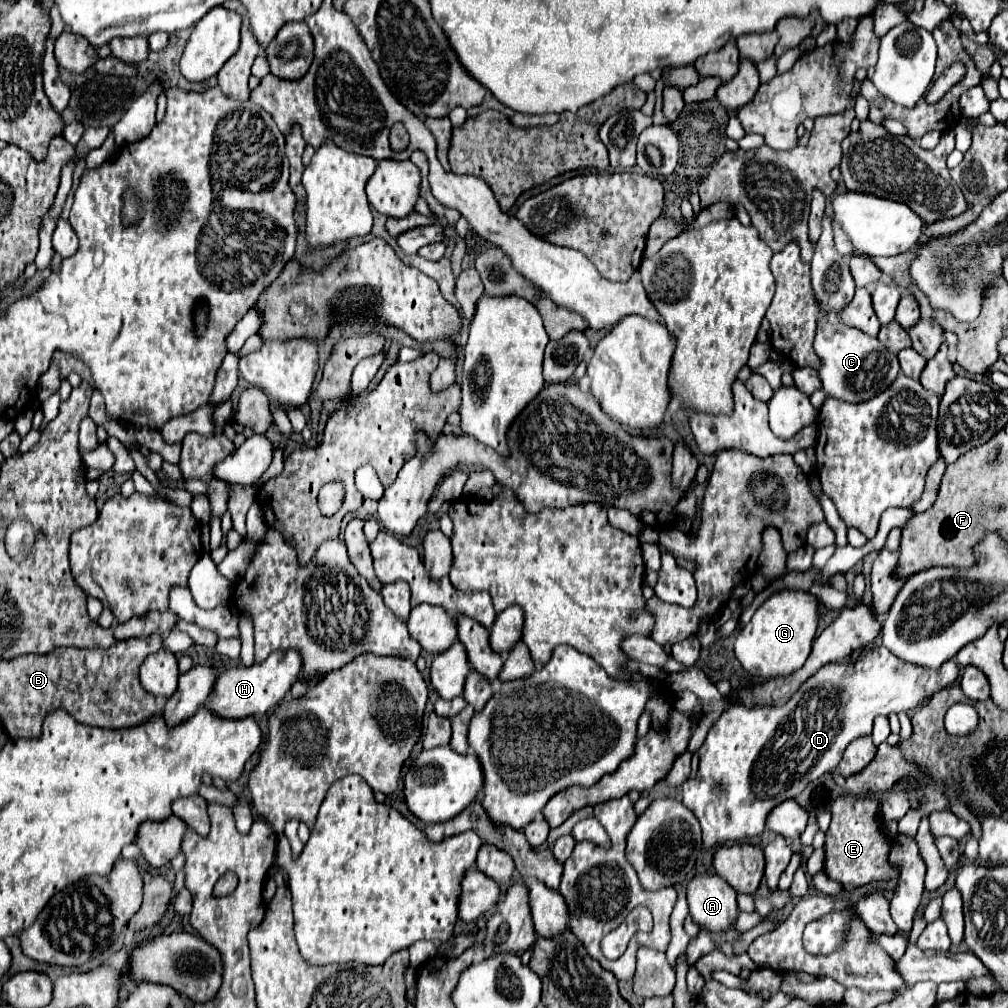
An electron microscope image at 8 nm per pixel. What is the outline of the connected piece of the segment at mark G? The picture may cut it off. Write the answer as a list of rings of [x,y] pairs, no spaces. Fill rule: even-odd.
[[[782,589],[770,599],[766,599],[750,619],[750,623],[740,631],[734,641],[734,657],[742,663],[748,673],[758,673],[760,677],[780,677],[790,675],[806,661],[810,655],[816,629],[818,629],[818,605],[820,601],[808,591]]]

